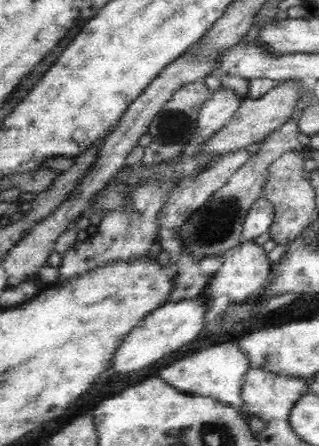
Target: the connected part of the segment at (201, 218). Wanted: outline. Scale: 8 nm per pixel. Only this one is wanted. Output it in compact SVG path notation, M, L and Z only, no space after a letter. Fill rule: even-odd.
M295 120L281 129L269 134L259 143L259 154L255 162L240 167L224 186L219 187L201 203L198 208L192 209L178 224L170 230L173 239L177 241L183 255L189 259L219 259L229 249L239 245L242 235L243 222L249 208L260 197L260 189L263 183L266 163L271 161L281 150L287 148L301 149L297 141L297 127Z

